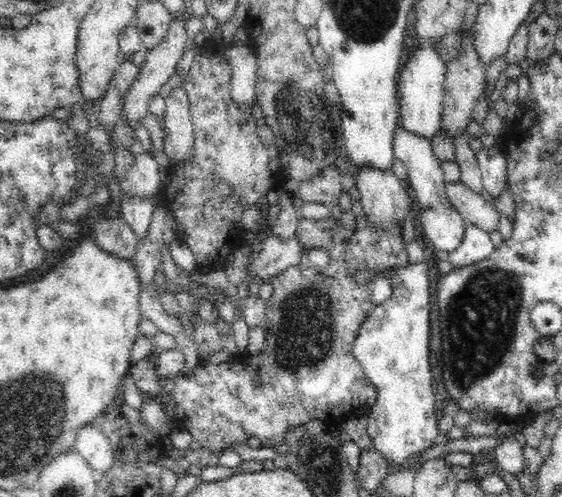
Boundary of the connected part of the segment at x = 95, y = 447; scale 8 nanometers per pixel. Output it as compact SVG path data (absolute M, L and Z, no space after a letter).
M98 422L89 423L76 437L74 450L100 475L114 463L111 442L105 438Z

